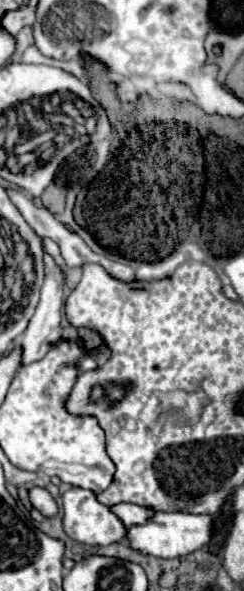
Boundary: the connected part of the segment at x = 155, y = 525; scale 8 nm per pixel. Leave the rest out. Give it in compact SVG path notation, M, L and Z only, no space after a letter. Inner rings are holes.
M155 513L145 525L125 527L125 543L141 555L153 555L159 559L175 559L193 553L209 543L213 517L193 515L193 513Z

